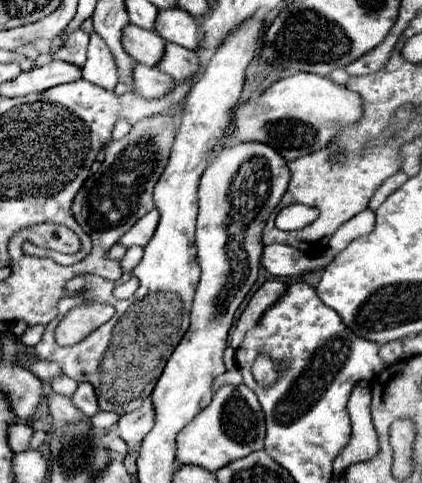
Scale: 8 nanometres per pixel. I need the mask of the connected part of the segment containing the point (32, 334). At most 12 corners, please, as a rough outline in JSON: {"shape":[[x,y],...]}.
{"shape":[[43,325],[27,327],[19,341],[33,347],[41,341],[45,331]]}

